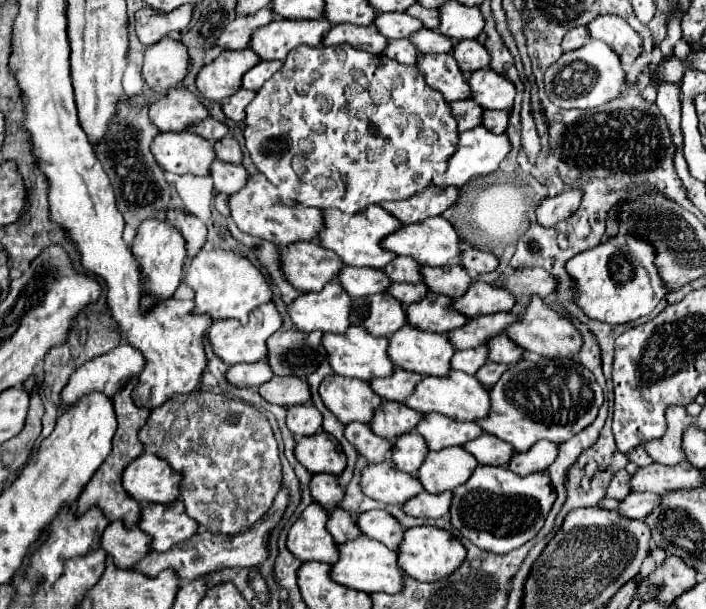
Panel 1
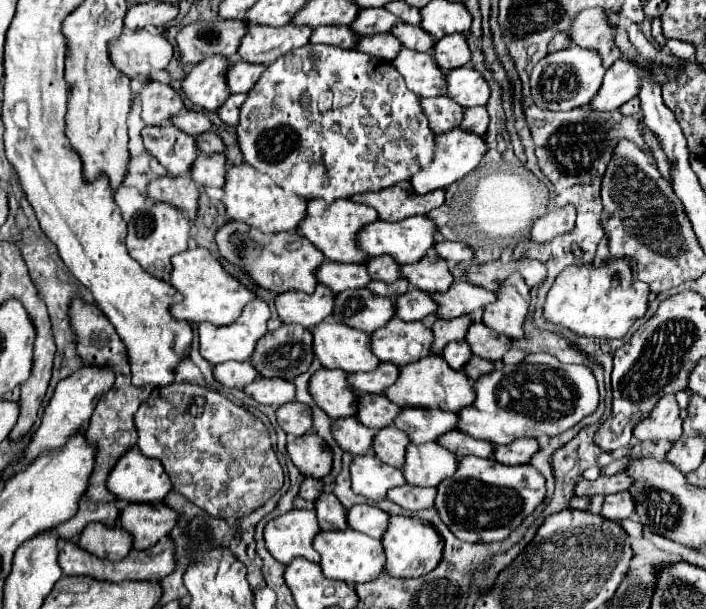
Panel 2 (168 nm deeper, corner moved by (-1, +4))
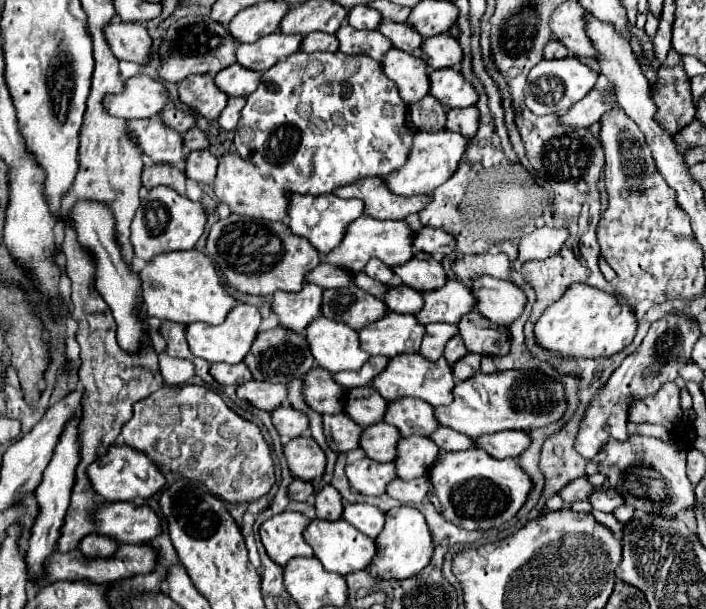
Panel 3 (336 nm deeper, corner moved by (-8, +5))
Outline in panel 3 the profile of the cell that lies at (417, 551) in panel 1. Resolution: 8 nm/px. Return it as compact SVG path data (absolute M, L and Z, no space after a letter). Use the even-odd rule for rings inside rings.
M397 506L385 514L385 528L379 534L377 556L371 562L369 572L375 578L411 578L419 574L433 558L433 536L425 524L425 516L413 506Z

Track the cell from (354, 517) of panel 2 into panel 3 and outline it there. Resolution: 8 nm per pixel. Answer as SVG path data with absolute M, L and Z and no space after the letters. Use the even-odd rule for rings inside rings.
M347 504L343 510L343 518L371 538L377 538L381 534L385 522L385 514L371 504Z

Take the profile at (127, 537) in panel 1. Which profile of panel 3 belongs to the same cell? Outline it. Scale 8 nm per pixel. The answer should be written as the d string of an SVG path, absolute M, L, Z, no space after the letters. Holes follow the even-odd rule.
M89 534L79 542L79 550L83 554L87 554L89 558L107 558L111 554L115 554L119 542L115 542L113 538L101 536L101 534Z

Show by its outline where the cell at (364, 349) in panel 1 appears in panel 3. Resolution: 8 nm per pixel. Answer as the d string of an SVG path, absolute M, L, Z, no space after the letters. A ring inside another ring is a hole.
M325 316L315 318L307 326L307 342L321 368L329 372L359 370L369 354L359 346L359 332L345 322L335 322Z

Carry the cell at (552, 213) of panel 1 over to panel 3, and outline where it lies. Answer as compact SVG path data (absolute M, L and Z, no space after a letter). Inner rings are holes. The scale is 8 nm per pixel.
M549 226L535 228L531 234L521 238L519 260L527 262L527 260L549 258L561 250L561 246L567 238L569 238L567 228L549 228Z

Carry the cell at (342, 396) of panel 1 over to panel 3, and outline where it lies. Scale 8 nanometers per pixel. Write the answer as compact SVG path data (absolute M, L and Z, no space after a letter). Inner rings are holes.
M313 368L305 374L303 398L319 414L339 414L345 406L345 390L335 384L333 374L323 368Z

